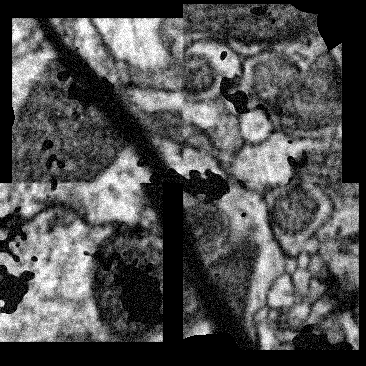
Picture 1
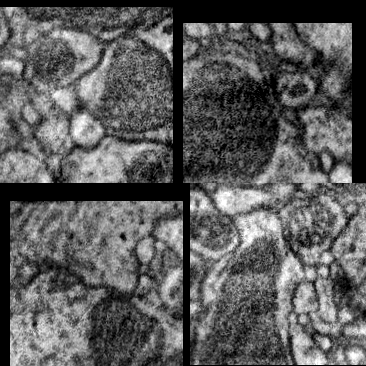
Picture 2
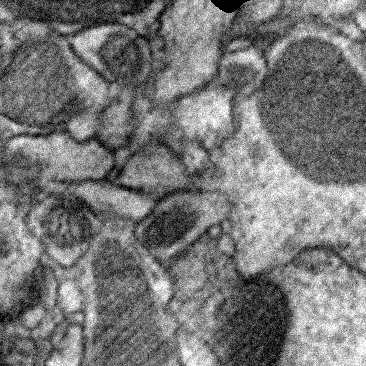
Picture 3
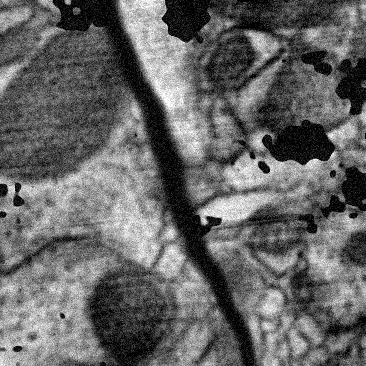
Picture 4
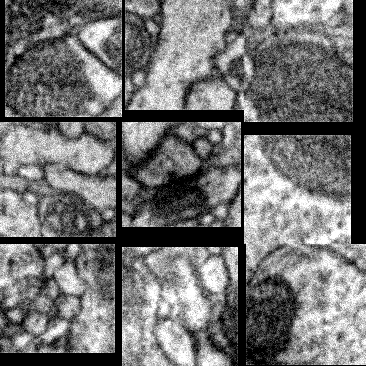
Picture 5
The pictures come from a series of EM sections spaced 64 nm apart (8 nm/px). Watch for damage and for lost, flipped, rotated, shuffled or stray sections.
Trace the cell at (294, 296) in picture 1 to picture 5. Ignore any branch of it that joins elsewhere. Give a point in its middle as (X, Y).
(65, 277)

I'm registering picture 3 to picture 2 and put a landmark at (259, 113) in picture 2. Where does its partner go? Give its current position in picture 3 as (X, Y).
(274, 90)

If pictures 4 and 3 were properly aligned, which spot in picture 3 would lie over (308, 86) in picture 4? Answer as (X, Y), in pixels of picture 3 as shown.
(40, 79)

